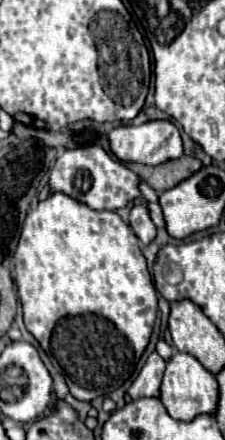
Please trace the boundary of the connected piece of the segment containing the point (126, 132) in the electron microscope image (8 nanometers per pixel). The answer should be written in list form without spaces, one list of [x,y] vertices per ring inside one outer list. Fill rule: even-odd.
[[[146,121],[142,125],[122,125],[110,131],[110,149],[120,161],[134,161],[142,165],[160,165],[170,159],[178,159],[184,155],[182,137],[174,123],[170,121]]]

